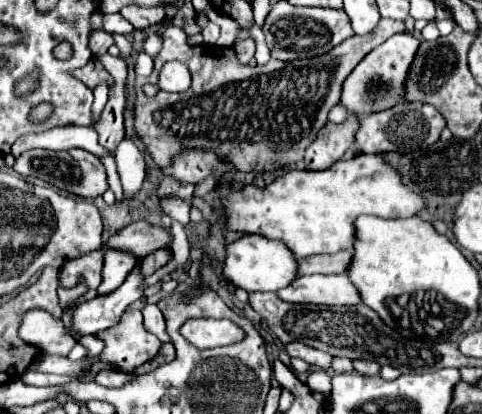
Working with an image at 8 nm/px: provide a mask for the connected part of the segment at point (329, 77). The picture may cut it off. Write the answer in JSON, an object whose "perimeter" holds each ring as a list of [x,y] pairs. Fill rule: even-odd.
{"perimeter":[[[382,18],[378,26],[368,34],[368,40],[346,40],[344,44],[336,46],[324,56],[316,56],[312,60],[294,60],[294,62],[280,62],[274,60],[272,64],[266,64],[266,72],[262,68],[242,66],[234,60],[234,54],[230,48],[216,48],[216,46],[190,46],[186,42],[186,34],[170,26],[162,34],[162,48],[154,58],[154,72],[150,78],[138,78],[136,80],[136,104],[134,104],[134,132],[138,138],[142,138],[146,152],[152,156],[152,160],[164,168],[170,164],[172,156],[186,148],[214,148],[214,152],[220,156],[228,156],[230,162],[242,170],[242,172],[280,172],[288,166],[284,164],[298,164],[304,160],[304,150],[314,142],[318,130],[326,124],[328,112],[338,104],[342,82],[354,70],[354,66],[376,46],[380,46],[384,40],[396,32],[404,30],[404,22]],[[178,60],[188,66],[192,74],[192,84],[186,92],[158,92],[152,100],[148,100],[140,90],[140,80],[146,82],[158,82],[158,74],[166,62]],[[256,74],[266,74],[266,80],[250,80]]]}

